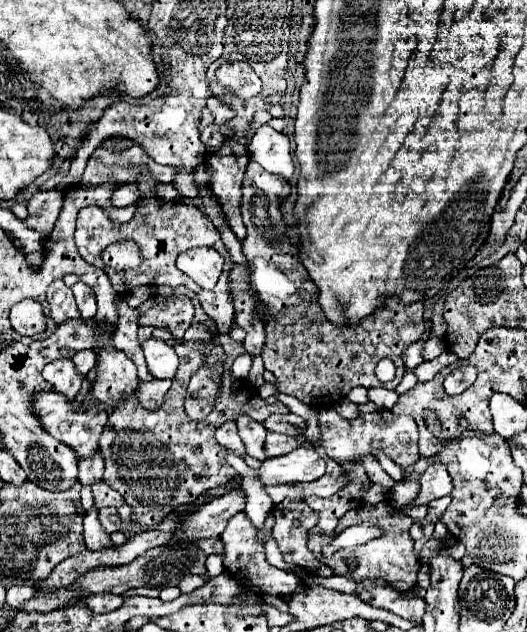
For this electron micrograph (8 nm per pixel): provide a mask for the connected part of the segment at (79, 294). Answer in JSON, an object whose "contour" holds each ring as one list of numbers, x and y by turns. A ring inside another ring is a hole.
{"contour":[[77,282,71,290,73,290,75,302,77,302,77,310,81,314,81,320,93,318,95,312,97,312,97,300,95,300,93,290,87,284,83,284,83,282]]}

